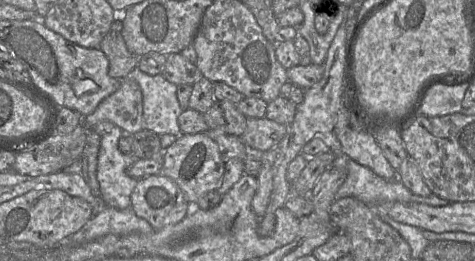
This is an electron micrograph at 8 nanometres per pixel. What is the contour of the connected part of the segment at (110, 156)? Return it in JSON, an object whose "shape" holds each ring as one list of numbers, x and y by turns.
{"shape":[[119,126,101,136,98,153,97,180,101,198,107,207,126,209,131,207,131,194,138,180,127,174,127,169,139,158,134,154,123,154,118,141,125,133]]}

